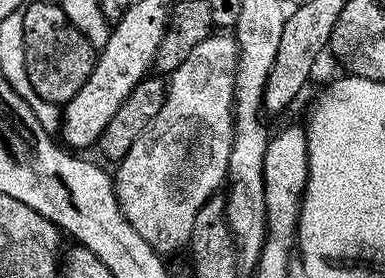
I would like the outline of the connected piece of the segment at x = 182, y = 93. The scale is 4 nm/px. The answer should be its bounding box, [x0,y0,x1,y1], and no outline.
[112,34,237,254]

